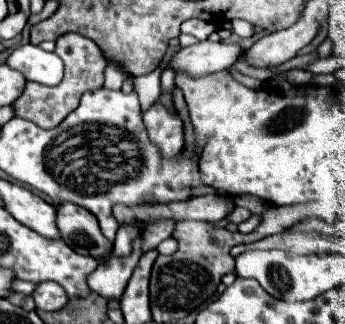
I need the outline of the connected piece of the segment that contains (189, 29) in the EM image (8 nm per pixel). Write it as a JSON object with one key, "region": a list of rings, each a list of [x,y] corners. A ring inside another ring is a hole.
{"region":[[[187,19],[181,25],[181,33],[189,33],[189,35],[197,37],[199,41],[205,41],[213,31],[217,31],[217,25],[203,21],[203,19]]]}

